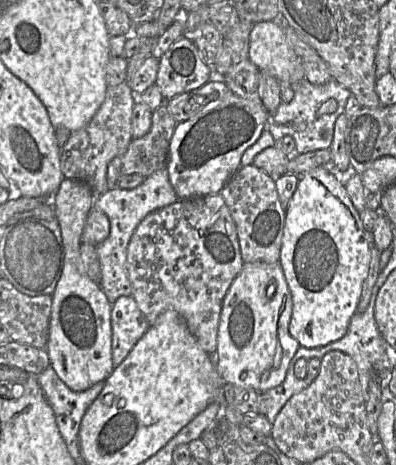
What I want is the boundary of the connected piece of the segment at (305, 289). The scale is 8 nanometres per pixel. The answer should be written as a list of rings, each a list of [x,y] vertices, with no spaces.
[[[319,166],[298,176],[297,188],[285,210],[279,263],[293,302],[289,333],[300,346],[315,348],[335,342],[346,334],[351,317],[357,310],[363,282],[368,274],[372,235],[363,226],[344,183],[332,167]]]

